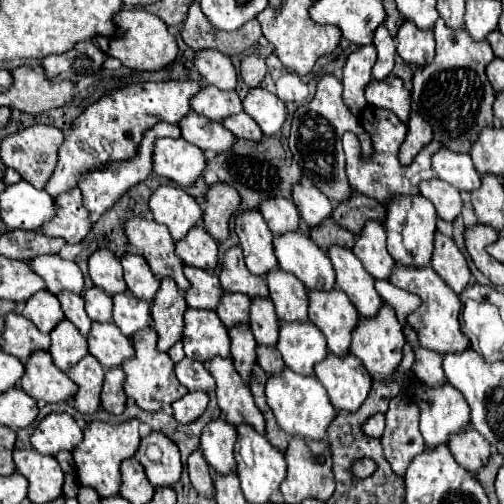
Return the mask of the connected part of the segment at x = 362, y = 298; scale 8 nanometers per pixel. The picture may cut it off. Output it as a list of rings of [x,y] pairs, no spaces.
[[[332,246],[328,256],[336,270],[336,286],[352,300],[362,318],[374,318],[384,304],[374,288],[374,278],[364,270],[352,250]]]

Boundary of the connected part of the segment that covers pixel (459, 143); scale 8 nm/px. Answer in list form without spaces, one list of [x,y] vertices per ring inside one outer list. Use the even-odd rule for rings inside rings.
[[[440,18],[434,26],[436,36],[436,58],[432,64],[418,68],[414,74],[412,108],[422,114],[432,126],[434,140],[444,144],[444,148],[460,154],[468,154],[484,128],[494,126],[492,104],[496,92],[486,78],[486,66],[494,60],[494,52],[488,42],[472,42],[466,32],[448,30]]]

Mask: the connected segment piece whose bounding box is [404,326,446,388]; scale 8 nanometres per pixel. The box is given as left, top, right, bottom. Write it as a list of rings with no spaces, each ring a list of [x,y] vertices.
[[[404,326],[404,334],[406,340],[412,344],[414,352],[416,352],[416,362],[412,364],[412,374],[422,380],[424,384],[428,384],[430,388],[440,388],[446,384],[446,374],[442,370],[442,356],[430,350],[424,350],[418,342],[416,342],[416,332],[410,326]]]

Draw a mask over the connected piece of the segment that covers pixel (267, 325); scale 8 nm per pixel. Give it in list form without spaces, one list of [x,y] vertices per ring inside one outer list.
[[[264,298],[252,300],[250,330],[252,330],[258,346],[274,348],[278,344],[280,320],[276,318],[276,312],[272,310],[272,300],[264,300]]]

